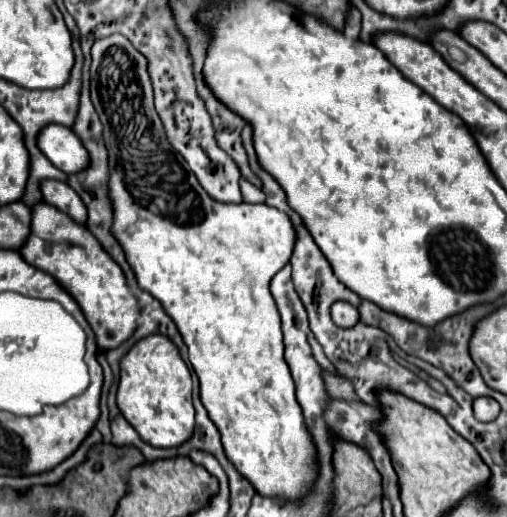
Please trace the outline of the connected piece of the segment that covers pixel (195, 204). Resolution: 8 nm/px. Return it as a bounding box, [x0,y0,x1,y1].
[90,34,316,500]

